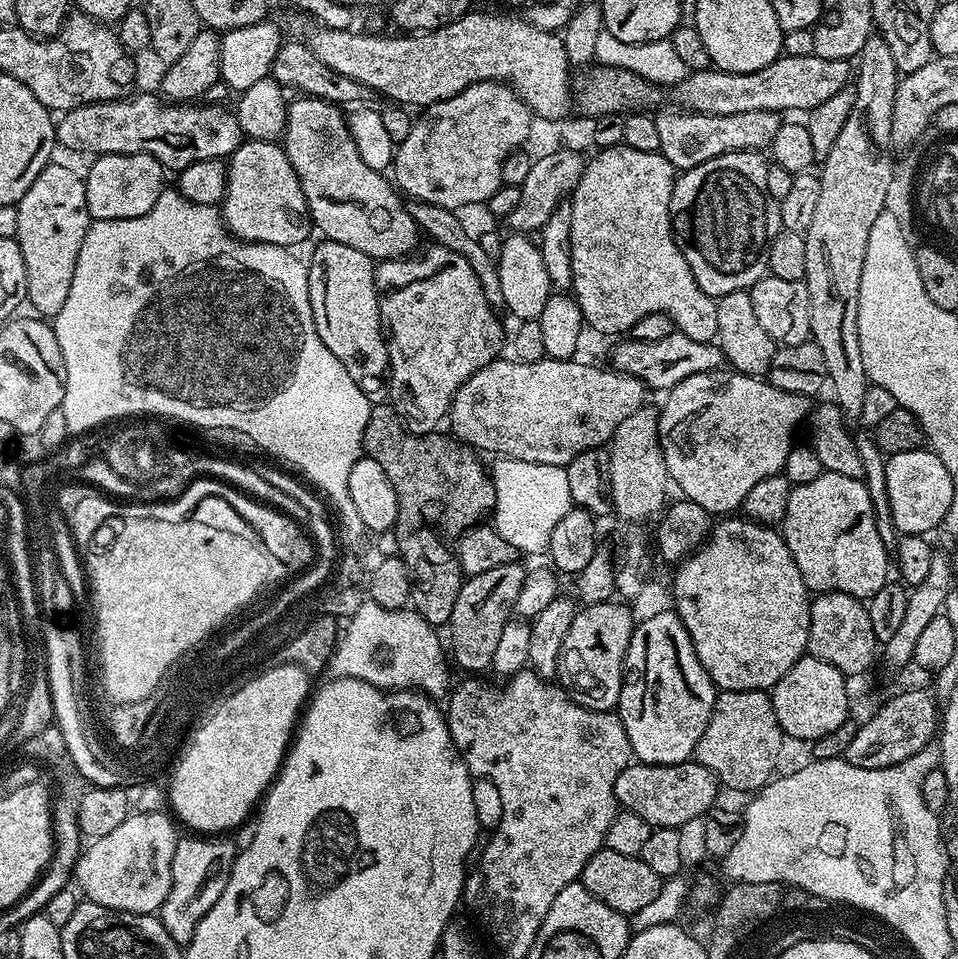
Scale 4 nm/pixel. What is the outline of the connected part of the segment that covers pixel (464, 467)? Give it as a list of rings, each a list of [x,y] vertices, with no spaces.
[[[377,403],[370,414],[370,422],[366,422],[363,451],[390,478],[390,486],[394,486],[394,494],[398,498],[398,518],[395,533],[398,538],[398,555],[406,562],[412,579],[411,607],[422,619],[433,626],[447,625],[450,614],[454,614],[454,602],[458,602],[458,594],[462,583],[460,563],[456,561],[455,551],[440,537],[439,528],[449,524],[456,534],[481,523],[483,516],[491,517],[496,507],[496,495],[492,478],[486,464],[468,445],[460,443],[451,435],[429,434],[419,436],[404,427],[403,420],[396,414],[396,409],[387,403]]]

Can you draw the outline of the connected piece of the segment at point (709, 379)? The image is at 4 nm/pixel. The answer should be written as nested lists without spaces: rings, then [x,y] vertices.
[[[717,370],[715,372],[703,372],[702,374],[694,374],[690,378],[686,378],[682,382],[678,382],[673,388],[667,389],[666,396],[668,401],[665,402],[664,408],[659,409],[660,413],[660,449],[664,455],[666,462],[666,470],[668,471],[669,481],[673,485],[680,487],[679,495],[685,500],[693,500],[698,502],[698,506],[702,506],[708,512],[713,514],[732,514],[743,505],[746,494],[750,494],[750,490],[754,490],[754,485],[762,482],[762,478],[770,478],[771,476],[779,476],[784,471],[784,463],[790,454],[794,443],[792,435],[796,432],[796,427],[803,425],[810,415],[809,397],[799,396],[793,392],[787,392],[781,388],[775,388],[767,379],[759,376],[747,376],[735,370]]]

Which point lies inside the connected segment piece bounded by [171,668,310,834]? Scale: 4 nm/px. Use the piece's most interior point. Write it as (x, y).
(233, 762)

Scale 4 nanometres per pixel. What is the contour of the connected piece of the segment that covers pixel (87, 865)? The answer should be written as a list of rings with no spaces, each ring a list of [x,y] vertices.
[[[164,812],[134,813],[129,815],[126,822],[122,822],[122,826],[117,826],[111,834],[102,834],[102,838],[91,841],[78,858],[74,877],[75,887],[82,893],[83,899],[94,902],[98,906],[123,912],[147,916],[159,913],[161,906],[166,902],[166,894],[170,894],[172,885],[170,866],[174,866],[174,850],[178,839],[177,825],[174,820],[172,825],[171,819],[173,820],[173,817]]]

